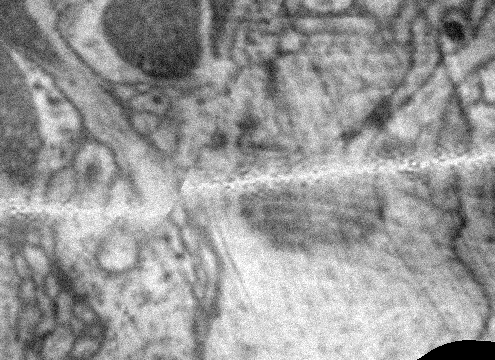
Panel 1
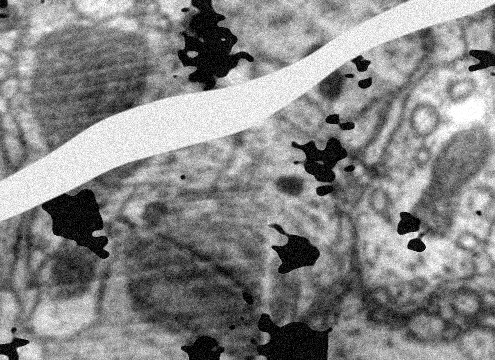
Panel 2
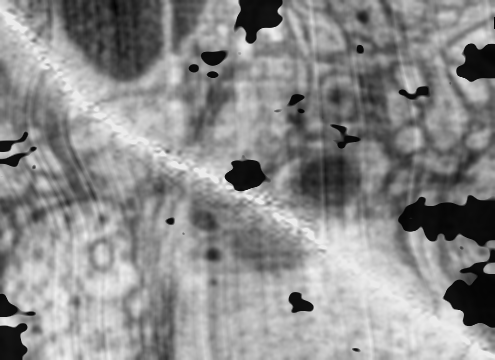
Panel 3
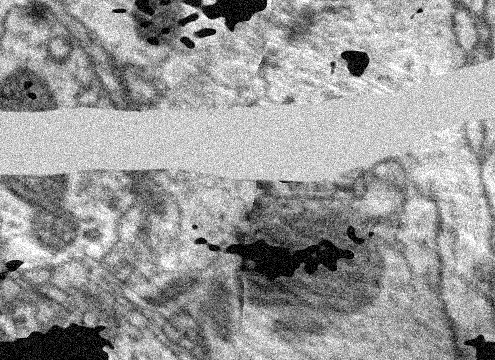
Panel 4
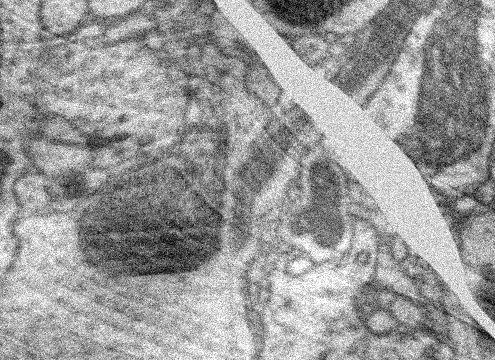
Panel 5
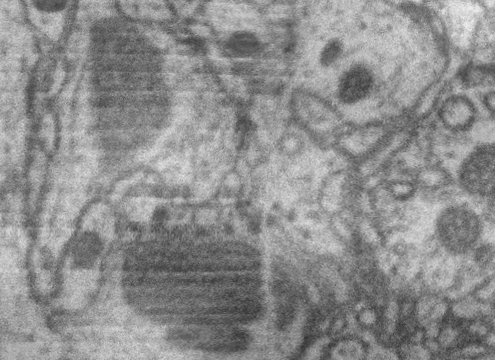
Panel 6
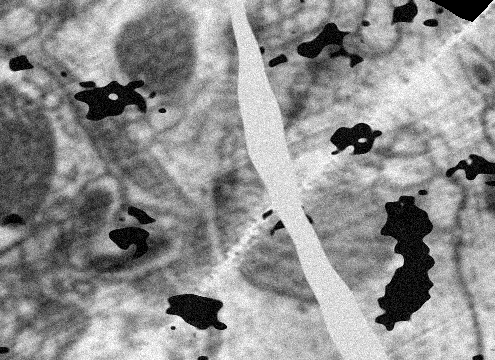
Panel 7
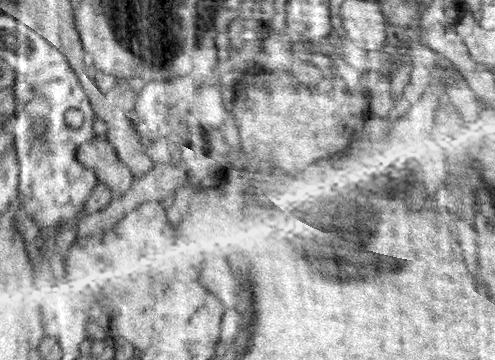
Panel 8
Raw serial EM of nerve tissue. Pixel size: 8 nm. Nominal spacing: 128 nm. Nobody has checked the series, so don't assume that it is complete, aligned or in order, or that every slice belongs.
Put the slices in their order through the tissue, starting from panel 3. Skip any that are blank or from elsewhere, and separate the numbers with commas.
3, 8, 1, 5, 7, 4, 6, 2

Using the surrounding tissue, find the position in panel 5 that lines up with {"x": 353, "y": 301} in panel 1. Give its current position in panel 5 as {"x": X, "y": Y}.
{"x": 105, "y": 301}

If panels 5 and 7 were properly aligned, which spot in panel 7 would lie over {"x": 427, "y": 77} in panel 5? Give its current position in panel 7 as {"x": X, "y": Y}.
{"x": 45, "y": 135}

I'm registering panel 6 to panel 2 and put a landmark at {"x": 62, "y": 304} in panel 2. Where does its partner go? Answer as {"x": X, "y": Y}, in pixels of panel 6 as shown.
{"x": 73, "y": 289}

